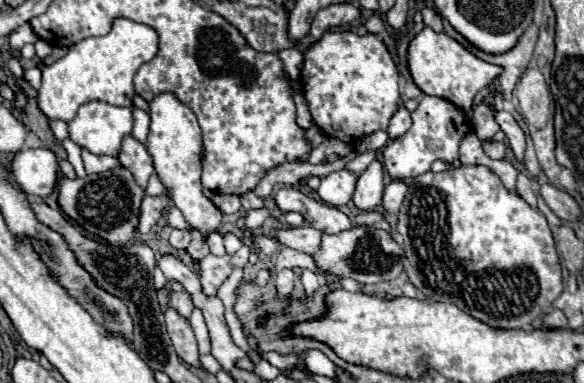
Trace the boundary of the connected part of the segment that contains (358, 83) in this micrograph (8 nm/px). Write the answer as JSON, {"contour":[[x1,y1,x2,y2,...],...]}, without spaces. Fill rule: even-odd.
{"contour":[[325,32,323,38,305,52,305,68,301,72,301,86,309,102,313,122,329,136,339,138,345,144,377,132,387,130,391,116,399,106,399,72,397,66,377,34,355,34,355,32]]}

